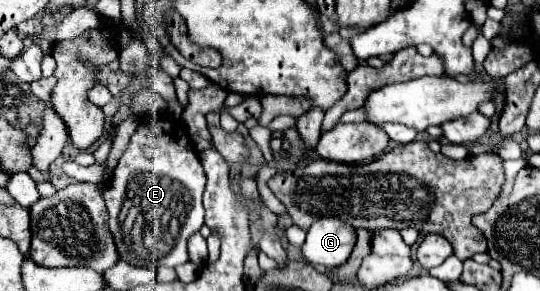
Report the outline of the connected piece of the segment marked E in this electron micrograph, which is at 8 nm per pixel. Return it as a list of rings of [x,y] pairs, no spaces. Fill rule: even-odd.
[[[167,116],[158,119],[138,122],[104,192],[110,214],[108,226],[120,260],[142,268],[156,268],[158,264],[174,268],[188,262],[186,242],[204,224],[202,192],[206,174],[198,152],[184,128]],[[140,214],[144,222],[140,222]]]

